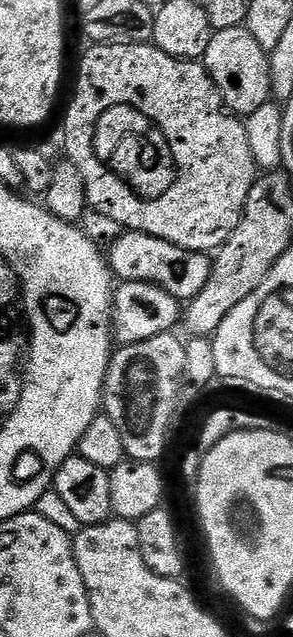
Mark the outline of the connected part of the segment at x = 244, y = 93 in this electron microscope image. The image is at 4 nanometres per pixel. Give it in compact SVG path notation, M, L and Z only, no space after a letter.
M247 26L238 28L217 28L210 38L210 46L206 46L203 58L204 69L216 92L220 95L220 102L231 115L243 118L254 114L258 106L269 103L270 100L270 62L268 52L258 46L254 36Z

